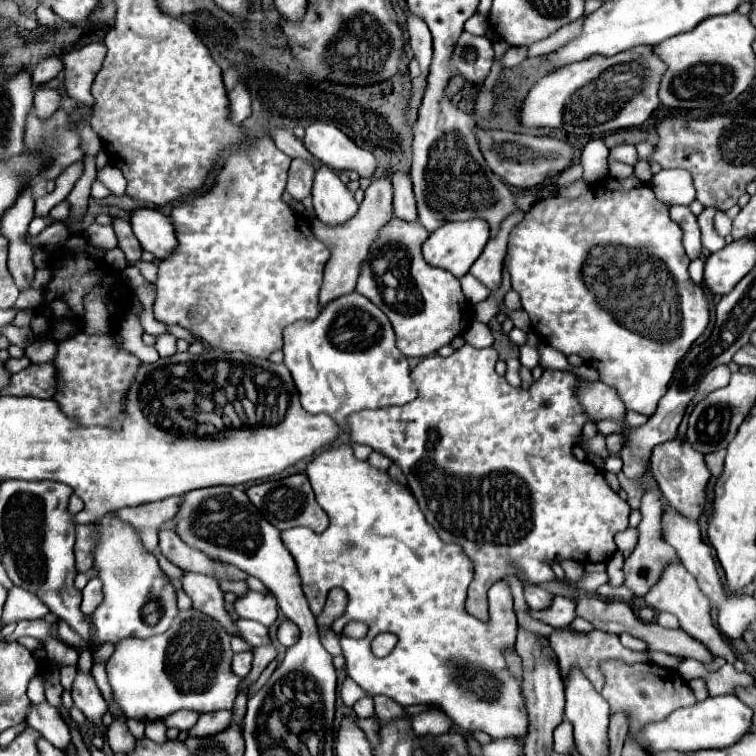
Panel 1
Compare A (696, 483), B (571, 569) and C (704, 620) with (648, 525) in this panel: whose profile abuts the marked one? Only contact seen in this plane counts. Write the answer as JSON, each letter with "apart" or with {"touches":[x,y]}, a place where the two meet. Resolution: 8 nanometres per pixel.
{"A":{"touches":[659,491]},"B":"apart","C":{"touches":[658,576]}}

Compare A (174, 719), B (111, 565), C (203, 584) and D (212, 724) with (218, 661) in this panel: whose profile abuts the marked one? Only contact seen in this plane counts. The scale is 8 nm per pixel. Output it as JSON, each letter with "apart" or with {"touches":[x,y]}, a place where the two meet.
{"A":{"touches":[181,709]},"B":{"touches":[149,637]},"C":{"touches":[214,619]},"D":{"touches":[215,711]}}

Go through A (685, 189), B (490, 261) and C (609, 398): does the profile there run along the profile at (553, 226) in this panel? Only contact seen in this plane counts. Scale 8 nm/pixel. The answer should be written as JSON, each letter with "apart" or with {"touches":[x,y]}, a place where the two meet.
{"A":{"touches":[657,197]},"B":{"touches":[507,246]},"C":{"touches":[616,391]}}

